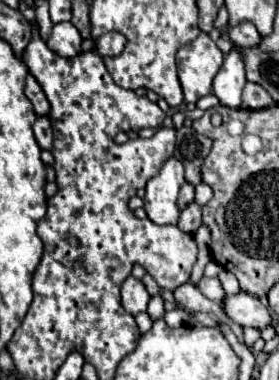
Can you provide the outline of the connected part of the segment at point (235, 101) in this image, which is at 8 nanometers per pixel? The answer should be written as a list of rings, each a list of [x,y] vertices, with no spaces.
[[[233,48],[213,78],[213,94],[221,100],[223,106],[239,108],[241,106],[241,90],[245,86],[245,66],[243,56],[237,48]]]

